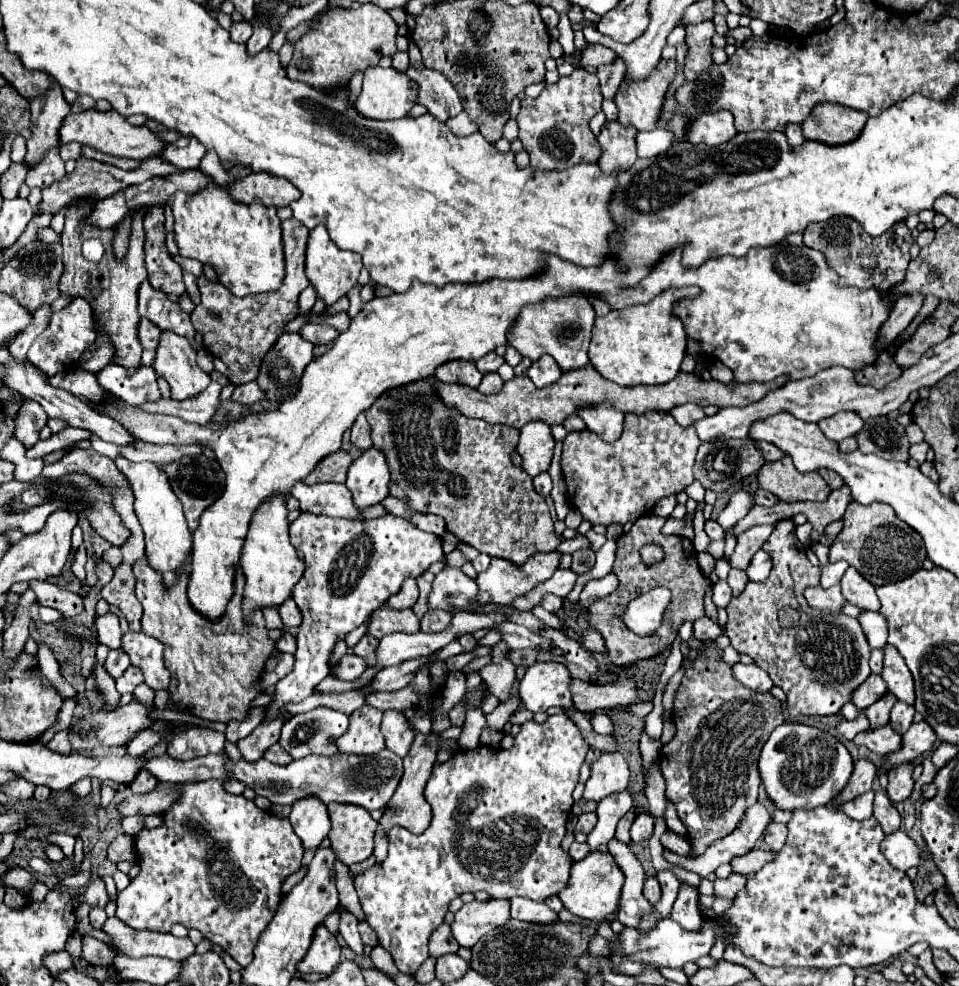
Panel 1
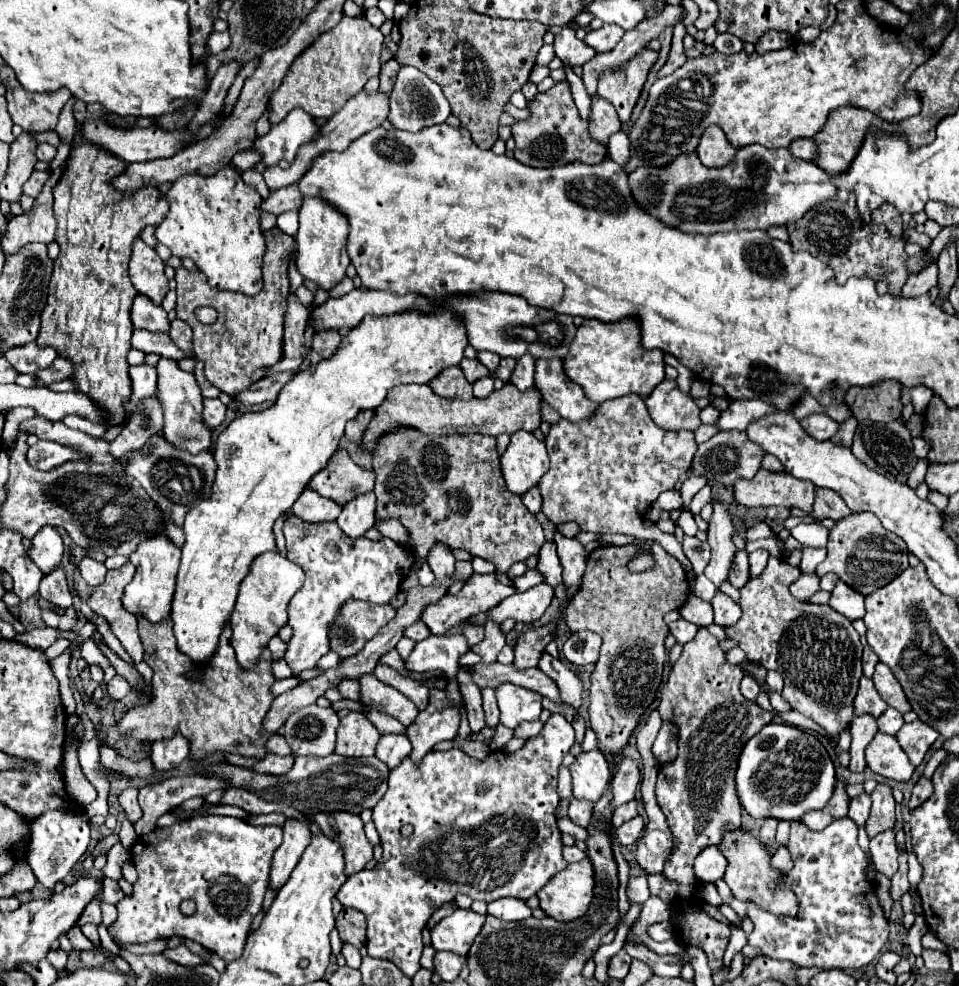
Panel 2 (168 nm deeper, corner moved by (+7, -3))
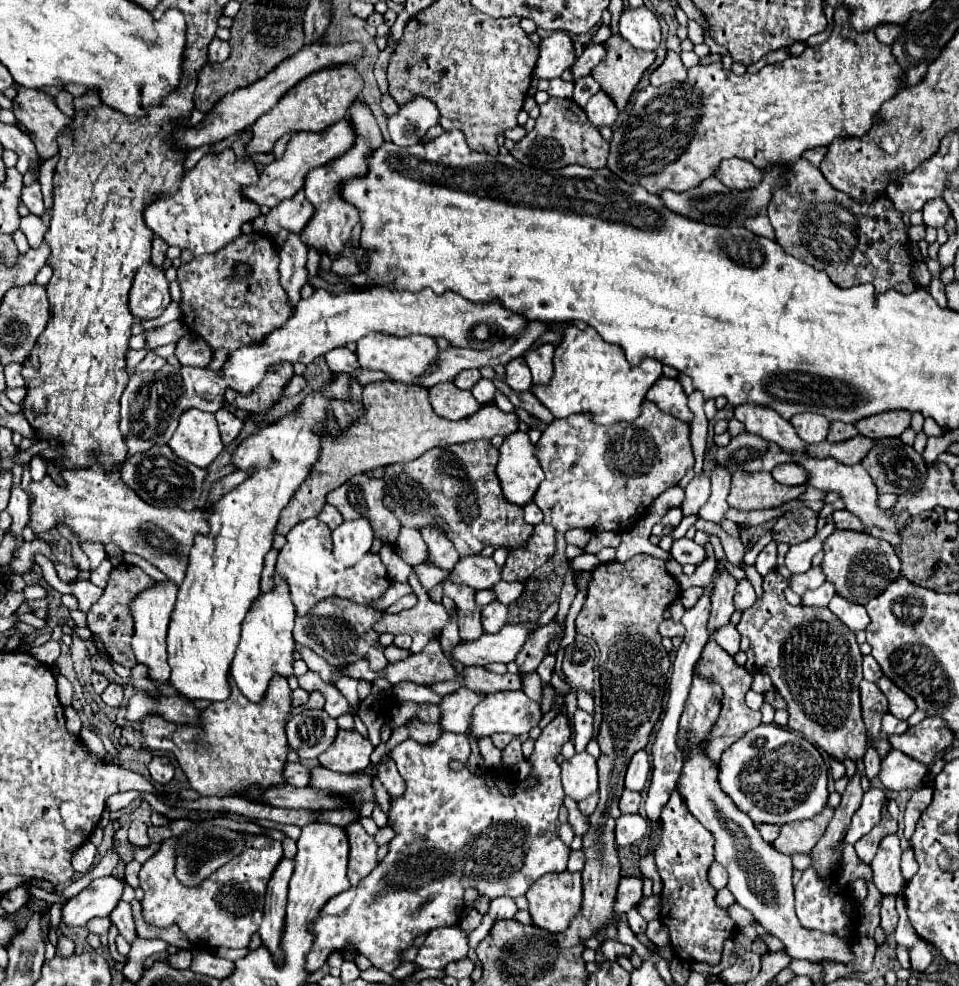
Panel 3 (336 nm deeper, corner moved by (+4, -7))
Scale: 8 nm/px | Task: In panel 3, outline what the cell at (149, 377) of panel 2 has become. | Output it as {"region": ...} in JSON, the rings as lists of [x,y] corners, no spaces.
{"region":[[[153,350],[147,352],[147,356],[143,358],[143,362],[135,368],[135,370],[159,370],[161,366],[165,366],[165,358],[157,356]]]}

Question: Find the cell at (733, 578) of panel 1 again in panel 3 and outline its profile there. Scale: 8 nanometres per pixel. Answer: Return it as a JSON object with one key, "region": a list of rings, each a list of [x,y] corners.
{"region":[[[723,626],[723,630],[719,630],[719,634],[715,634],[715,642],[729,654],[729,656],[735,656],[739,652],[739,632],[735,626]]]}

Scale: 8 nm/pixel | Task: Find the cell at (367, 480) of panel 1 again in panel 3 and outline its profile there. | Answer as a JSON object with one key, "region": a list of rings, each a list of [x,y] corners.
{"region":[[[363,518],[343,522],[333,530],[333,558],[345,566],[353,566],[369,552],[371,542],[371,526],[367,526]]]}

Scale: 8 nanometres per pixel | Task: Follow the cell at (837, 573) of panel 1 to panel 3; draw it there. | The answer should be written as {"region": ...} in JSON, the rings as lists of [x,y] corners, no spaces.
{"region":[[[825,582],[823,586],[819,586],[815,590],[807,590],[801,596],[801,604],[803,606],[817,606],[819,608],[819,606],[827,606],[833,596],[835,596],[835,588],[829,582]]]}

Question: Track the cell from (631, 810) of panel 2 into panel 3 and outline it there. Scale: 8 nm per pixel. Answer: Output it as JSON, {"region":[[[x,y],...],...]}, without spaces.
{"region":[[[623,790],[621,800],[619,800],[619,810],[623,814],[635,814],[639,810],[639,802],[641,802],[641,794],[639,792]]]}

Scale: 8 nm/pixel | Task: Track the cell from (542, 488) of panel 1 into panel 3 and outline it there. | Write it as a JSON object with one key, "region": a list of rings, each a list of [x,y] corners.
{"region":[[[529,502],[527,506],[525,506],[525,522],[527,524],[539,524],[543,520],[543,512],[533,504],[533,502]]]}

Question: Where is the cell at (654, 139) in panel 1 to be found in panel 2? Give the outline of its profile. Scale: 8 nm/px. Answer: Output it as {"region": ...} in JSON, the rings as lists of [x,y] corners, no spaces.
{"region":[[[620,132],[620,134],[614,134],[610,138],[610,146],[608,146],[608,152],[610,152],[610,158],[614,162],[618,162],[620,166],[626,166],[630,162],[630,156],[632,156],[632,150],[630,150],[630,138],[626,132]]]}

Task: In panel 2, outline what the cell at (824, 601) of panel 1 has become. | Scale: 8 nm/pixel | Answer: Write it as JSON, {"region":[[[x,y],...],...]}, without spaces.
{"region":[[[802,574],[792,586],[790,592],[794,598],[808,602],[808,598],[812,598],[816,592],[820,590],[820,578],[816,574]]]}

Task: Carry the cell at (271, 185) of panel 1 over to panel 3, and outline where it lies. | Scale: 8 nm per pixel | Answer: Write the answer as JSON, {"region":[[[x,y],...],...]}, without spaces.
{"region":[[[299,190],[291,200],[283,200],[279,206],[271,208],[267,216],[261,216],[261,224],[253,224],[253,230],[263,236],[275,236],[281,230],[299,234],[313,216],[311,202]]]}

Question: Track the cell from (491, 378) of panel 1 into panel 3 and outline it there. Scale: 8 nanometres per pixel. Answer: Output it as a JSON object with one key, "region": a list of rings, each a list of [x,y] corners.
{"region":[[[481,378],[481,380],[473,386],[471,394],[475,396],[475,400],[477,400],[479,404],[489,404],[489,402],[493,402],[493,396],[495,396],[495,386],[493,386],[493,382],[491,382],[491,380]]]}

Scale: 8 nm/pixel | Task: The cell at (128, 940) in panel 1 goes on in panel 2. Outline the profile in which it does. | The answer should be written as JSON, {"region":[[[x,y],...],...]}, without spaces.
{"region":[[[180,944],[180,946],[176,946],[176,948],[166,948],[166,950],[162,952],[162,956],[168,958],[168,960],[172,960],[172,962],[176,962],[176,964],[182,964],[182,966],[202,964],[202,960],[200,960],[196,954],[192,954],[184,944]]]}

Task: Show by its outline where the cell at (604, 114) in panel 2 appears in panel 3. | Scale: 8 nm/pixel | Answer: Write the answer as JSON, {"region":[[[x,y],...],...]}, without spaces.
{"region":[[[599,90],[585,106],[585,114],[591,120],[591,124],[595,126],[611,126],[619,114],[615,102],[603,92]]]}

